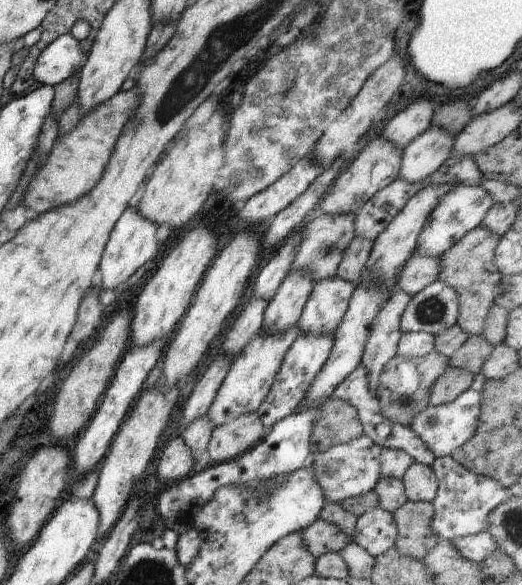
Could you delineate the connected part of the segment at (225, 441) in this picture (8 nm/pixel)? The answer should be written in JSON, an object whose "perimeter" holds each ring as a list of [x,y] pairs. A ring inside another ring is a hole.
{"perimeter":[[[256,413],[243,414],[215,426],[207,446],[211,463],[237,458],[264,438],[264,426]]]}

